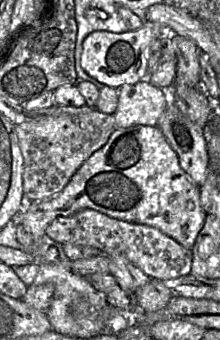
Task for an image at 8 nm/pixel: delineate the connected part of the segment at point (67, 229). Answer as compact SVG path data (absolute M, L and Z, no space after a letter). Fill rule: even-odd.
M90 208L78 211L71 216L56 218L47 226L45 234L62 245L69 243L90 246L99 249L103 255L121 253L151 279L164 281L187 275L191 270L192 250L184 248L157 228L118 220Z

